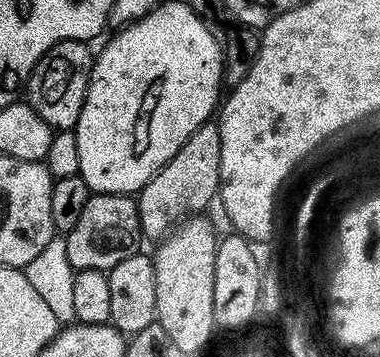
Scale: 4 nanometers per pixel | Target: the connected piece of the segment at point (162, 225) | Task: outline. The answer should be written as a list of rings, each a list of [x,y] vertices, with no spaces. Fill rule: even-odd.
[[[217,121],[198,126],[172,160],[153,174],[137,195],[138,212],[142,215],[142,232],[158,240],[183,220],[197,215],[220,194],[220,132]]]

